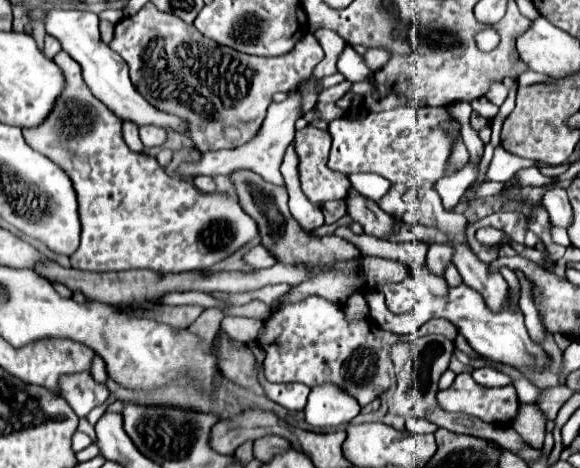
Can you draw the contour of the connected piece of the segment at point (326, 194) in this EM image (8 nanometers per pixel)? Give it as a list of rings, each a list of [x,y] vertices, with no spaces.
[[[307,125],[295,132],[293,146],[295,146],[295,152],[299,156],[301,190],[309,198],[309,202],[313,206],[321,206],[321,204],[331,202],[331,200],[343,200],[349,192],[349,178],[345,178],[345,174],[341,174],[341,172],[333,172],[327,168],[327,156],[329,156],[329,148],[331,148],[329,132],[323,132],[312,125]]]

